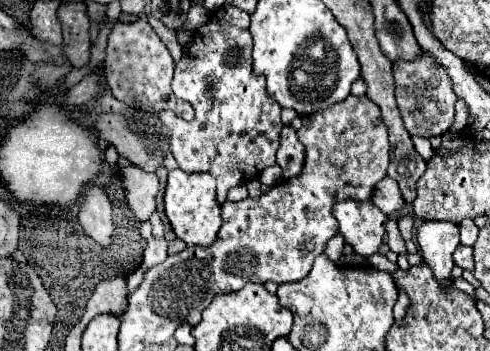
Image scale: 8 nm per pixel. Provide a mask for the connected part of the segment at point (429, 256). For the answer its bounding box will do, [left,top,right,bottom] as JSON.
[417,220,459,286]

